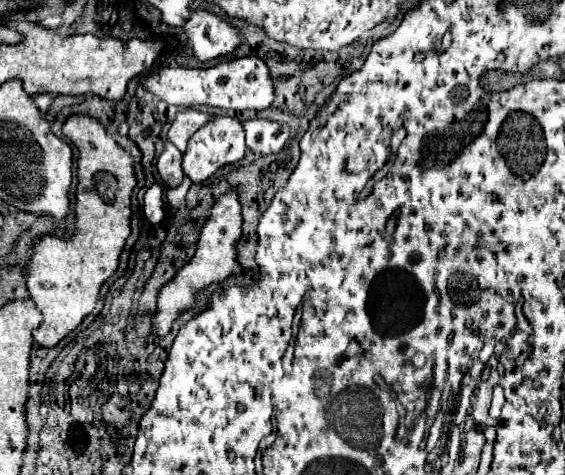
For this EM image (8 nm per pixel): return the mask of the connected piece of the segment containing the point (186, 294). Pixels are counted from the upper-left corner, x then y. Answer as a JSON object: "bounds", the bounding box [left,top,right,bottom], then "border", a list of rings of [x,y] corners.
{"bounds":[152,189,242,337],"border":[[[232,189],[226,195],[222,195],[216,201],[216,205],[212,207],[210,219],[202,227],[198,249],[196,249],[192,261],[188,265],[184,265],[166,287],[162,287],[162,291],[158,295],[158,313],[152,319],[152,325],[154,325],[152,333],[156,337],[168,335],[172,323],[182,315],[184,309],[188,309],[194,303],[194,297],[204,287],[220,283],[220,281],[228,279],[230,275],[240,273],[240,265],[236,261],[236,241],[240,239],[240,233],[242,233],[242,209],[240,209],[240,201],[238,201],[238,191]]]}

